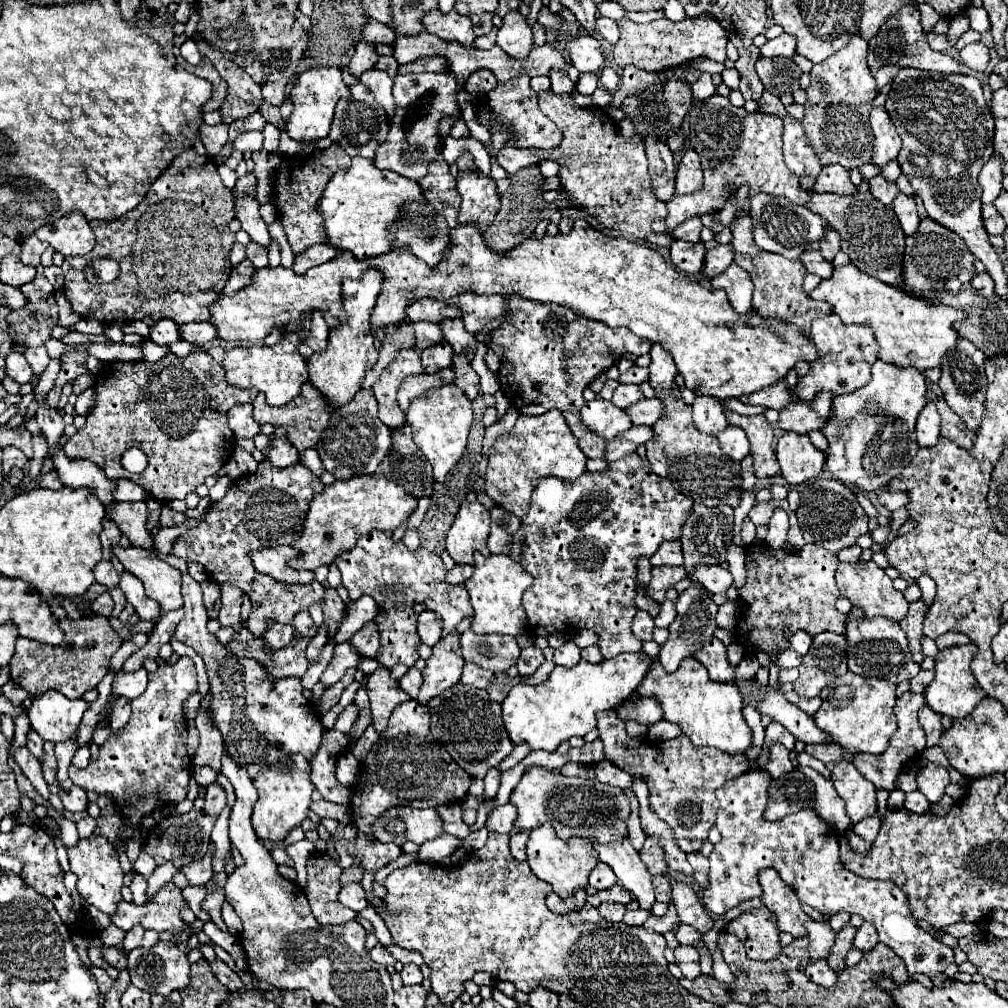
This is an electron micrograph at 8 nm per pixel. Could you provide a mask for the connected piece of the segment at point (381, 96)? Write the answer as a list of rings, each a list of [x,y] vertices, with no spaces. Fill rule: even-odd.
[[[371,68],[371,70],[363,72],[359,80],[375,94],[377,102],[387,110],[387,114],[391,118],[393,110],[395,110],[395,102],[393,102],[393,96],[391,96],[393,80],[383,70],[377,70],[377,68]]]

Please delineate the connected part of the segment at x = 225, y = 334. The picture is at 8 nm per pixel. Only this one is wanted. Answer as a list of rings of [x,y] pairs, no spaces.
[[[333,258],[325,264],[319,264],[317,268],[307,270],[307,274],[299,276],[293,270],[287,270],[283,266],[277,268],[263,268],[255,272],[255,280],[251,286],[245,286],[235,296],[221,296],[217,304],[213,306],[211,322],[219,330],[219,338],[233,340],[233,342],[257,342],[263,340],[273,328],[289,328],[293,324],[301,324],[303,316],[319,310],[321,314],[329,314],[343,322],[345,310],[343,310],[343,260]]]

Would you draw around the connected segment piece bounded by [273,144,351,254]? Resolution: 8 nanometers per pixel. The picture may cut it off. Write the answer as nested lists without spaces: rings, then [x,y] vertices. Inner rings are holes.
[[[331,144],[319,156],[311,156],[311,158],[281,156],[281,164],[277,168],[277,180],[273,186],[273,206],[277,210],[277,216],[281,218],[287,240],[295,254],[303,254],[311,244],[327,240],[323,216],[317,210],[317,202],[331,176],[337,170],[347,170],[349,166],[351,166],[351,158],[343,154],[343,150],[339,150],[339,146],[335,144]]]

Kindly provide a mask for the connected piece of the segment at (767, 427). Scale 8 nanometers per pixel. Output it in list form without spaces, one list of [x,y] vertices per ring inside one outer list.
[[[725,410],[727,422],[745,430],[751,442],[751,456],[755,462],[757,478],[767,478],[779,474],[779,462],[773,452],[773,426],[763,414],[759,416],[741,416],[737,412]]]

